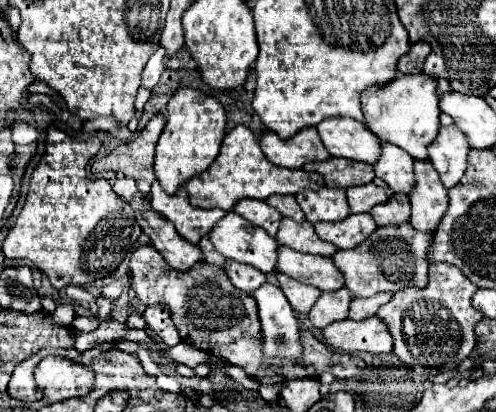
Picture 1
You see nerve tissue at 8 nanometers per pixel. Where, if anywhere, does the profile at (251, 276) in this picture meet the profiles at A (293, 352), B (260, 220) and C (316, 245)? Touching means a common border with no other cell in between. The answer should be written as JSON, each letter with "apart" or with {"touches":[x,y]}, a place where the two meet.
{"A":{"touches":[258,288]},"B":"apart","C":"apart"}

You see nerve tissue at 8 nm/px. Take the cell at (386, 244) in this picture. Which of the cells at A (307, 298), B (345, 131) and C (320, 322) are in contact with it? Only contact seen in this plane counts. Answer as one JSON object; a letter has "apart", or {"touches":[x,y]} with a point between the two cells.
{"A":"apart","B":"apart","C":{"touches":[350,291]}}

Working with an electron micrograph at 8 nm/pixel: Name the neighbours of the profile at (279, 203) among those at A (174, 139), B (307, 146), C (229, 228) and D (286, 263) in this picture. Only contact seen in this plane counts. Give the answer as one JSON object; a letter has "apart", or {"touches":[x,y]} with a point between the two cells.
{"A":"apart","B":"apart","C":"apart","D":"apart"}

